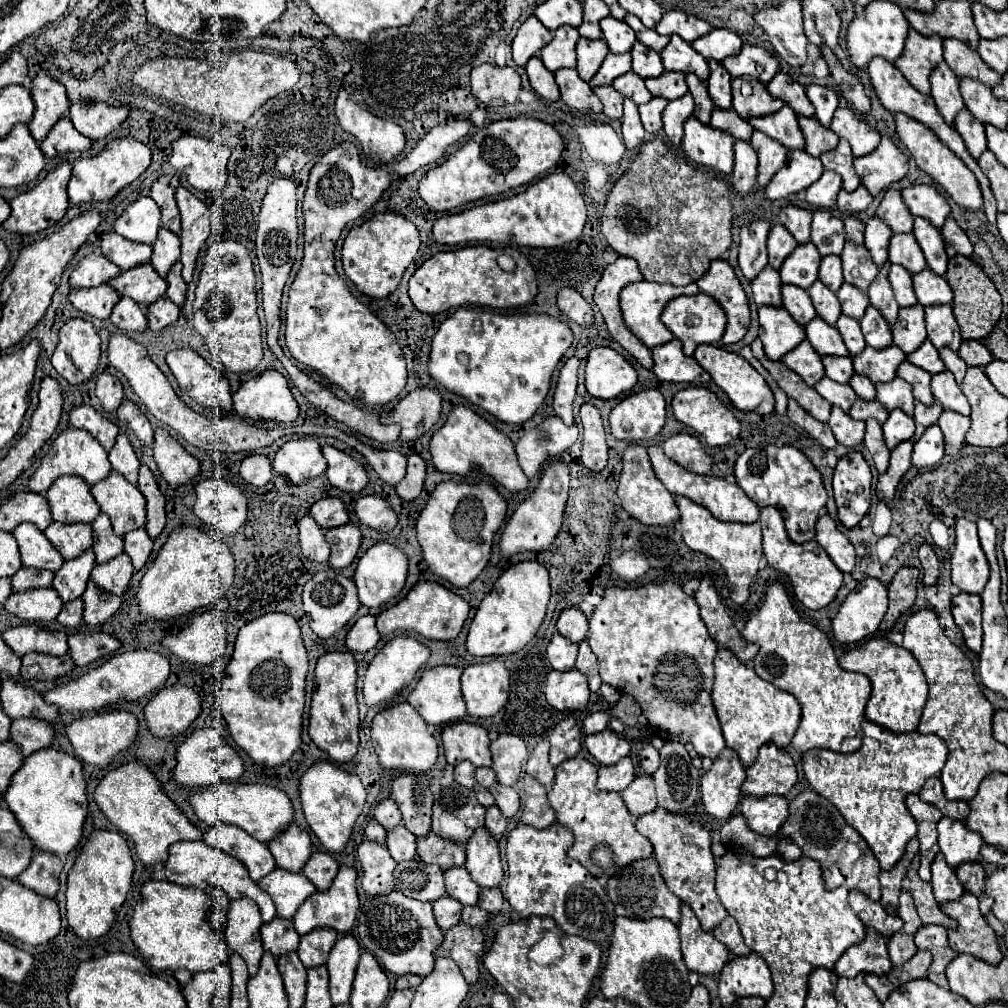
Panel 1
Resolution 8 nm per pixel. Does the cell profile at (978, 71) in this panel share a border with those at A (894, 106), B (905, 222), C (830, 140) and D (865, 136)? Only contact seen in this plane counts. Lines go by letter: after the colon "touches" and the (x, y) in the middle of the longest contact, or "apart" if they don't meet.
A: apart
B: apart
C: apart
D: apart

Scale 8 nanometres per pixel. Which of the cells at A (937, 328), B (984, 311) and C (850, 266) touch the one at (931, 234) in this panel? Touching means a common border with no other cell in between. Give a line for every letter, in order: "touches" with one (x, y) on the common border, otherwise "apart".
A: apart
B: touches (947, 266)
C: apart

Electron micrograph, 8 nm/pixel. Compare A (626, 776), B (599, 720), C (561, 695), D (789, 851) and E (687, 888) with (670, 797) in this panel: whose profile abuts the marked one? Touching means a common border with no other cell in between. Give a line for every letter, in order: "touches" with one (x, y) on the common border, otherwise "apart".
A: apart
B: apart
C: apart
D: apart
E: touches (670, 810)

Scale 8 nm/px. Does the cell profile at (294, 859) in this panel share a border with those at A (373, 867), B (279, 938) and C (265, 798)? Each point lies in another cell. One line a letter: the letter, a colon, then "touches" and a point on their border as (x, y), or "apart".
A: apart
B: apart
C: touches (280, 831)

